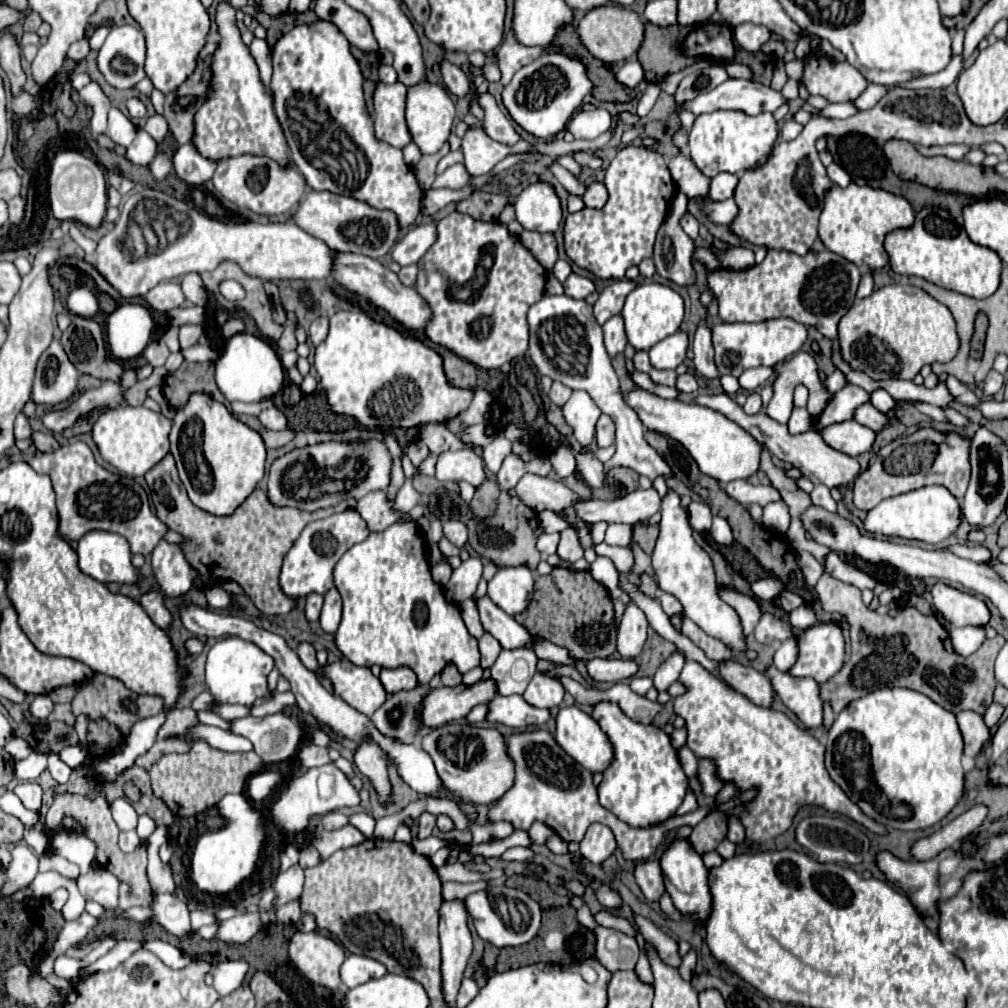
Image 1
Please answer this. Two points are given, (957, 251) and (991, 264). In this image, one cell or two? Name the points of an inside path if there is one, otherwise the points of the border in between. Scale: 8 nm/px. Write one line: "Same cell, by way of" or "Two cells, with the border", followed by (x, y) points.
Same cell, by way of (970, 260)

